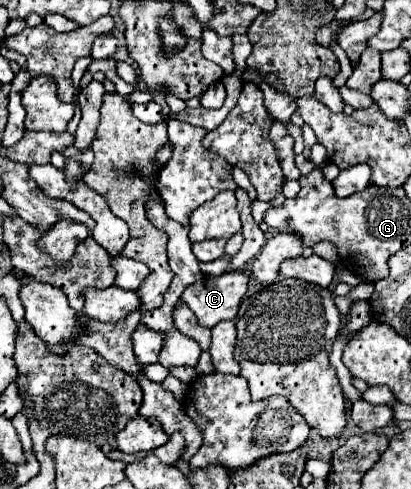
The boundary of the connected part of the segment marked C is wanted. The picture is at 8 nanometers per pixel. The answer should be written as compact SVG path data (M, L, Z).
M225 272L221 276L203 276L183 292L183 300L197 316L203 328L213 328L221 320L237 316L241 298L249 286L245 272Z

